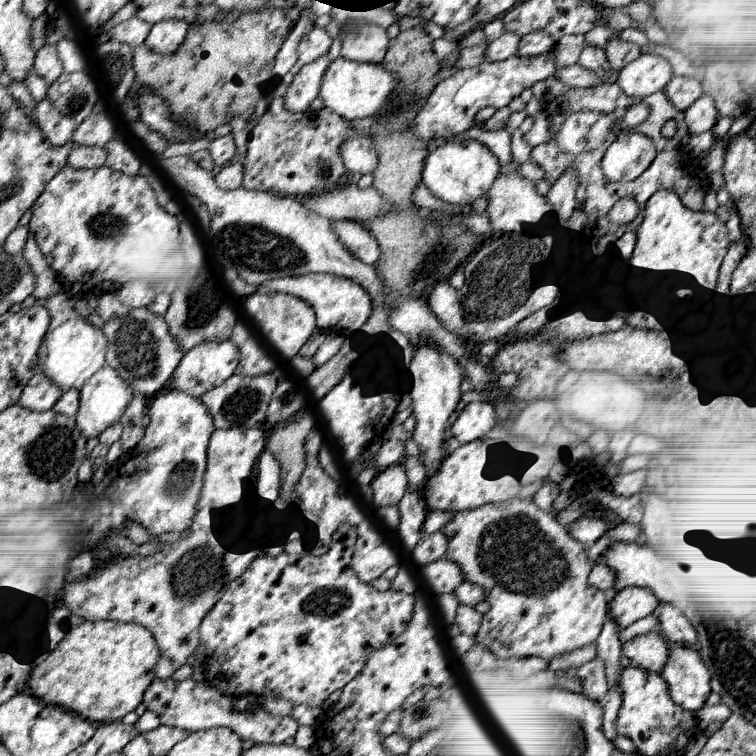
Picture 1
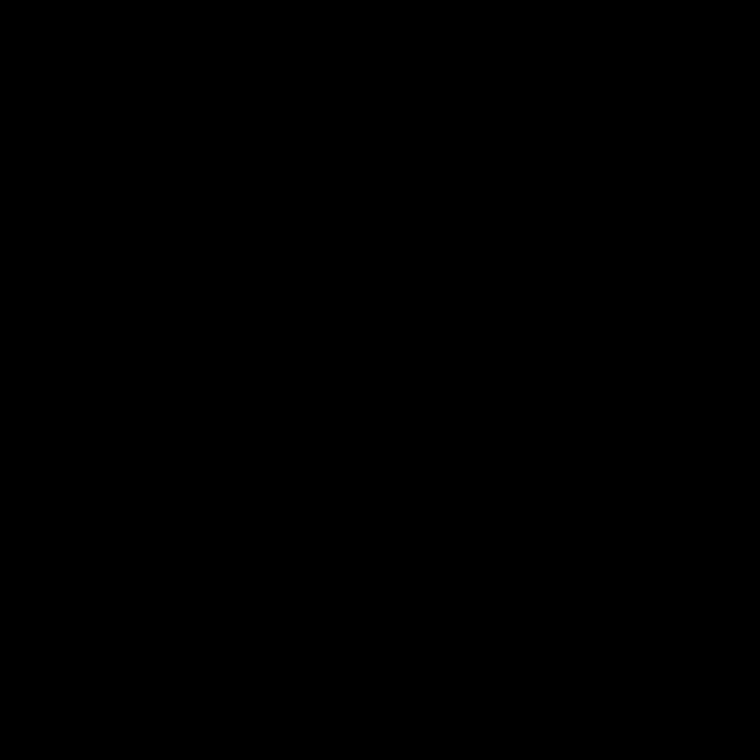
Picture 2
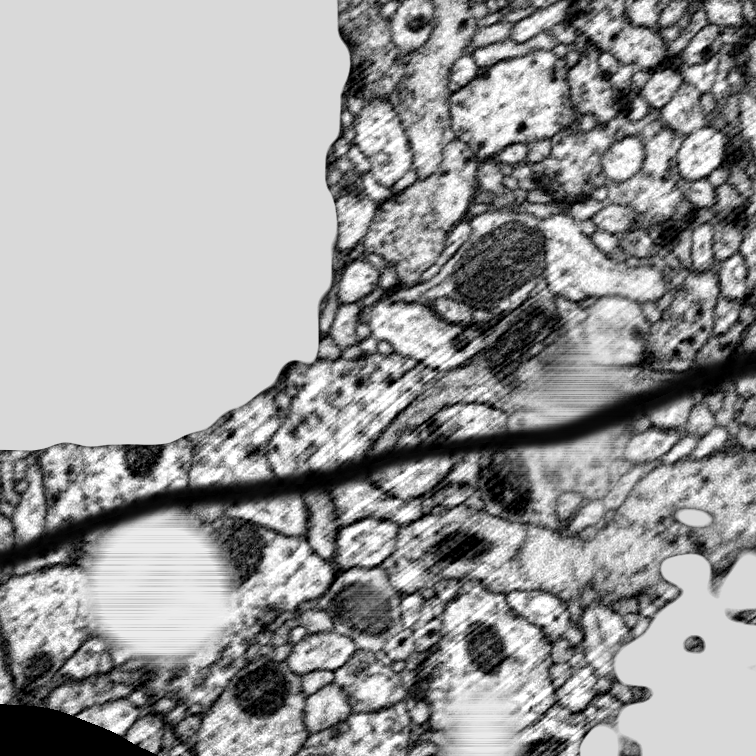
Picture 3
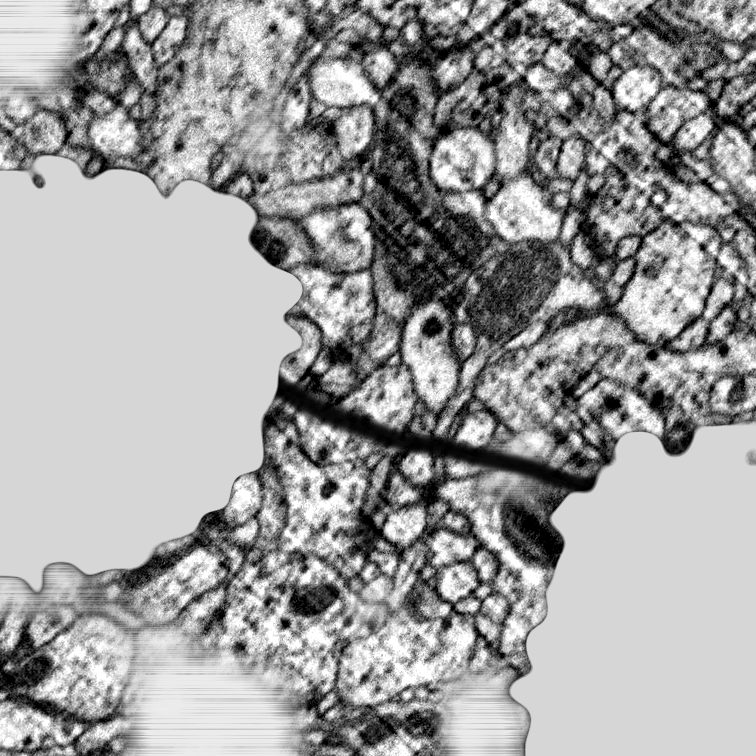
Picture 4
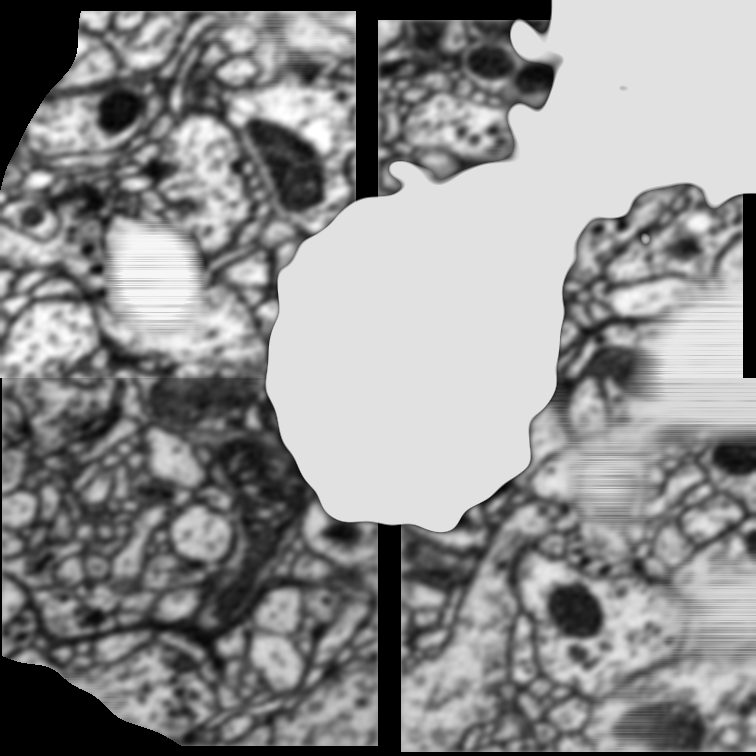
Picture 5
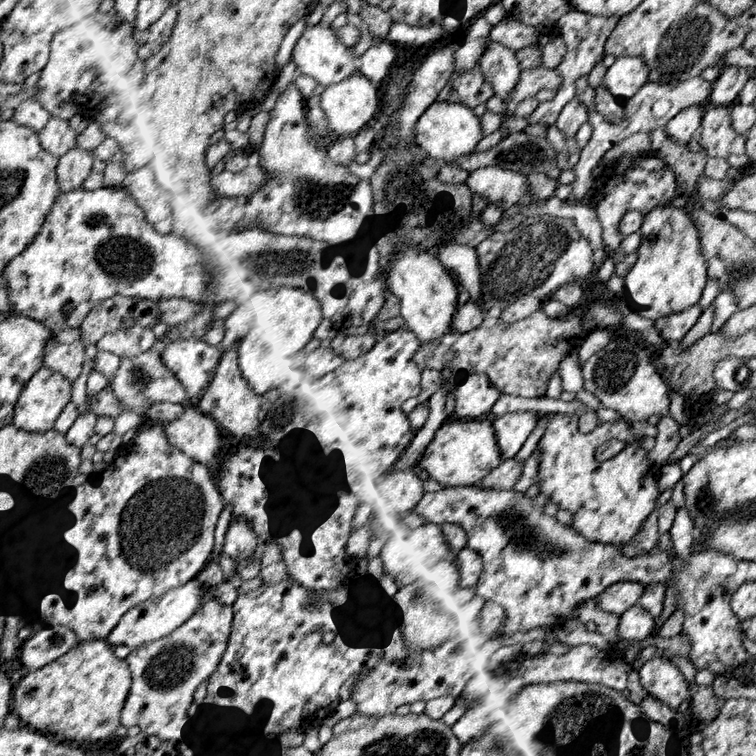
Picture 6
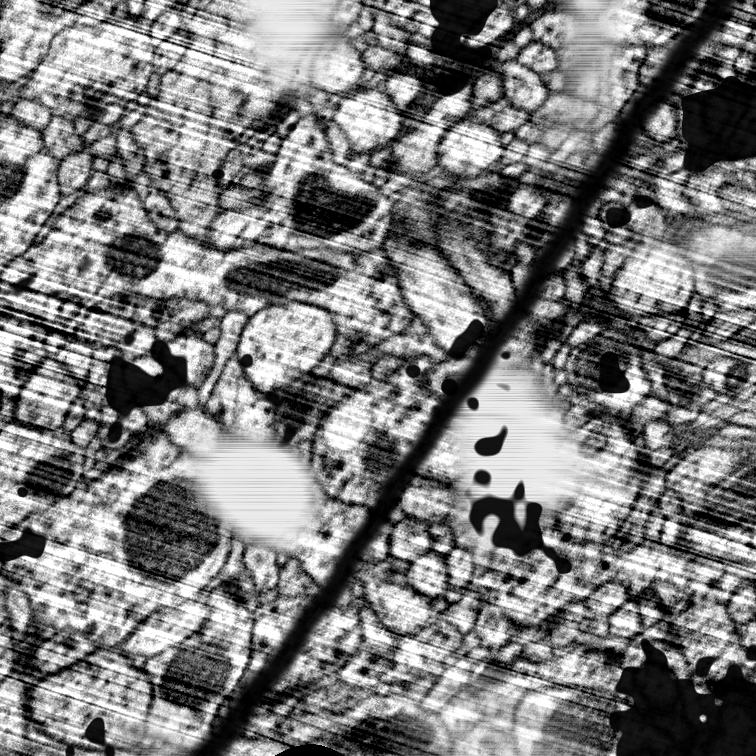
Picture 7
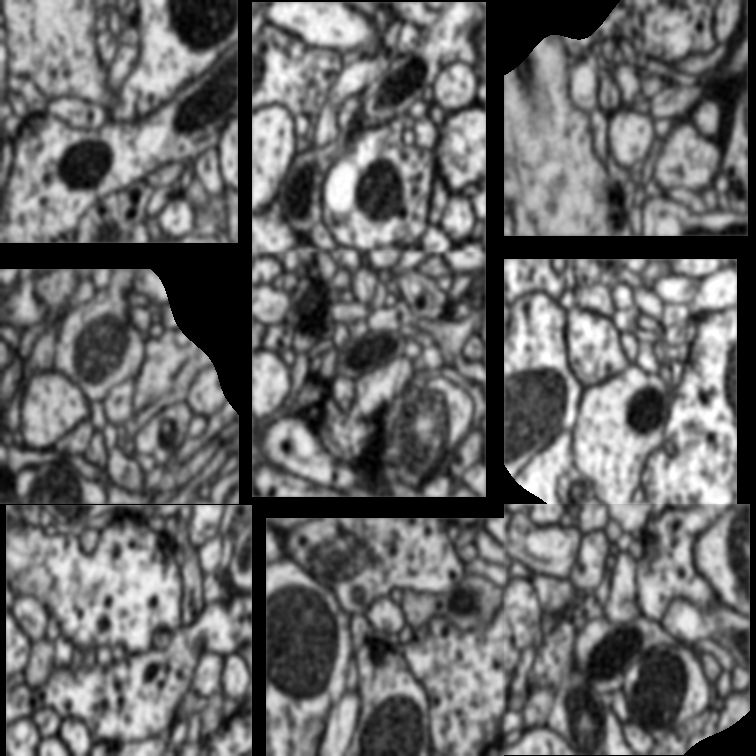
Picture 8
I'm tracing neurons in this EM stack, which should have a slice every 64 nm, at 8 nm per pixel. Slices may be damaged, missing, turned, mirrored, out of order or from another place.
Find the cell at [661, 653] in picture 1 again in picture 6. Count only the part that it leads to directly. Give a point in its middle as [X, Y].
[635, 623]

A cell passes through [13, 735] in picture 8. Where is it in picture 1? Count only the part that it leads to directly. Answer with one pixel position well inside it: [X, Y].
[441, 577]

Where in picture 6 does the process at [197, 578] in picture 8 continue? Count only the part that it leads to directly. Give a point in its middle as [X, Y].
[647, 540]

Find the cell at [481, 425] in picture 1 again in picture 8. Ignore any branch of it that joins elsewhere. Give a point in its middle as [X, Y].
[456, 85]

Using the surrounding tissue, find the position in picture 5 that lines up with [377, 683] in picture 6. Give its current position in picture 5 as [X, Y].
[506, 139]

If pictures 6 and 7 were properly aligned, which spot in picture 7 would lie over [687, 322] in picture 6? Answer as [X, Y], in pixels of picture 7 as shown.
[676, 320]

